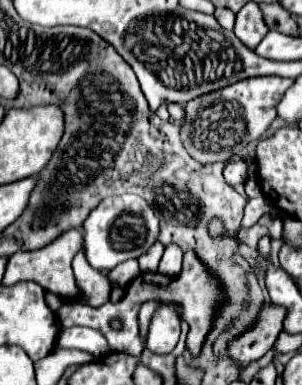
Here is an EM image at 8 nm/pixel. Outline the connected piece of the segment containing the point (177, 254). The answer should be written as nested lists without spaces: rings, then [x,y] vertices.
[[[176,244],[165,247],[163,256],[158,266],[158,272],[170,277],[180,274],[182,268],[183,252]]]

